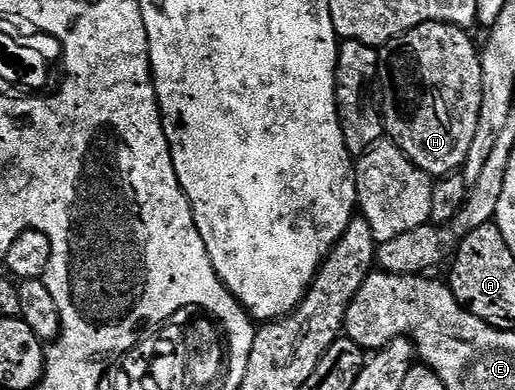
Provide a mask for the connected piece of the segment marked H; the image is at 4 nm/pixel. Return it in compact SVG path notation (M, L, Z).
M428 21L411 31L407 31L403 36L389 41L386 45L380 46L377 54L377 80L379 82L379 108L385 123L385 132L388 140L398 145L403 152L410 157L419 167L434 179L444 179L458 171L464 170L467 151L471 151L471 142L475 139L475 131L479 127L479 111L483 107L483 67L481 66L481 54L479 45L469 38L470 34L466 30L460 29L458 25L448 25L447 23L435 23Z

